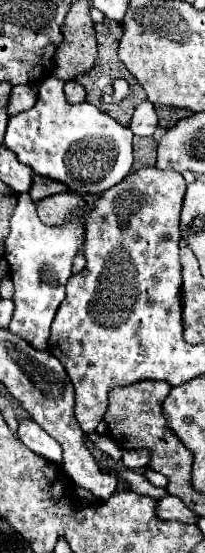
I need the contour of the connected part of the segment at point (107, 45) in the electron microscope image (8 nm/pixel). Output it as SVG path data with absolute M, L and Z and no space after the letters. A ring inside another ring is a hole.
M105 19L105 21L101 21L101 23L95 23L95 33L97 33L97 57L95 57L95 65L93 65L87 73L77 75L75 81L85 87L85 91L87 91L85 101L87 101L87 103L91 103L91 105L95 105L99 111L111 115L111 117L113 117L117 123L121 123L123 127L129 127L135 107L137 107L139 103L143 103L147 97L145 97L145 93L143 93L143 87L135 81L135 77L131 77L131 73L127 73L125 65L123 65L123 63L119 61L119 57L117 57L117 45L119 45L119 41L121 41L123 29L121 29L121 25L119 25L117 21ZM115 79L125 79L125 81L129 83L129 93L127 93L127 97L123 97L121 101L115 99L115 91L113 91L113 81L115 81Z

